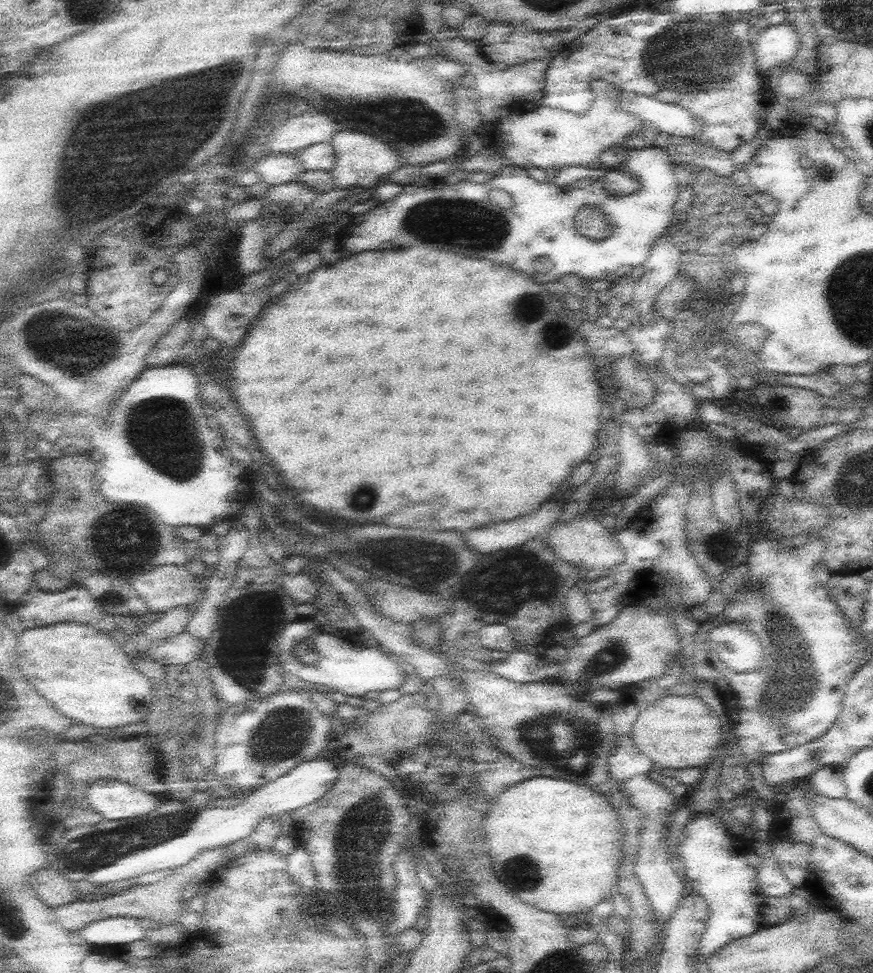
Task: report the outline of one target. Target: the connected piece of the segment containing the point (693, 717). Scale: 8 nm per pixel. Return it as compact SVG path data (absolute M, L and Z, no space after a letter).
M667 695L656 700L646 712L642 712L633 727L633 740L644 754L648 754L654 762L662 764L659 768L692 768L707 765L716 750L722 745L723 728L718 716L710 706L693 696Z

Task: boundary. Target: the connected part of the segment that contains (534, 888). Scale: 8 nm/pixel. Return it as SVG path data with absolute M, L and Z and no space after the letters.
M538 776L507 788L489 805L483 836L496 876L518 898L562 915L590 912L617 888L624 830L618 809L601 792Z

